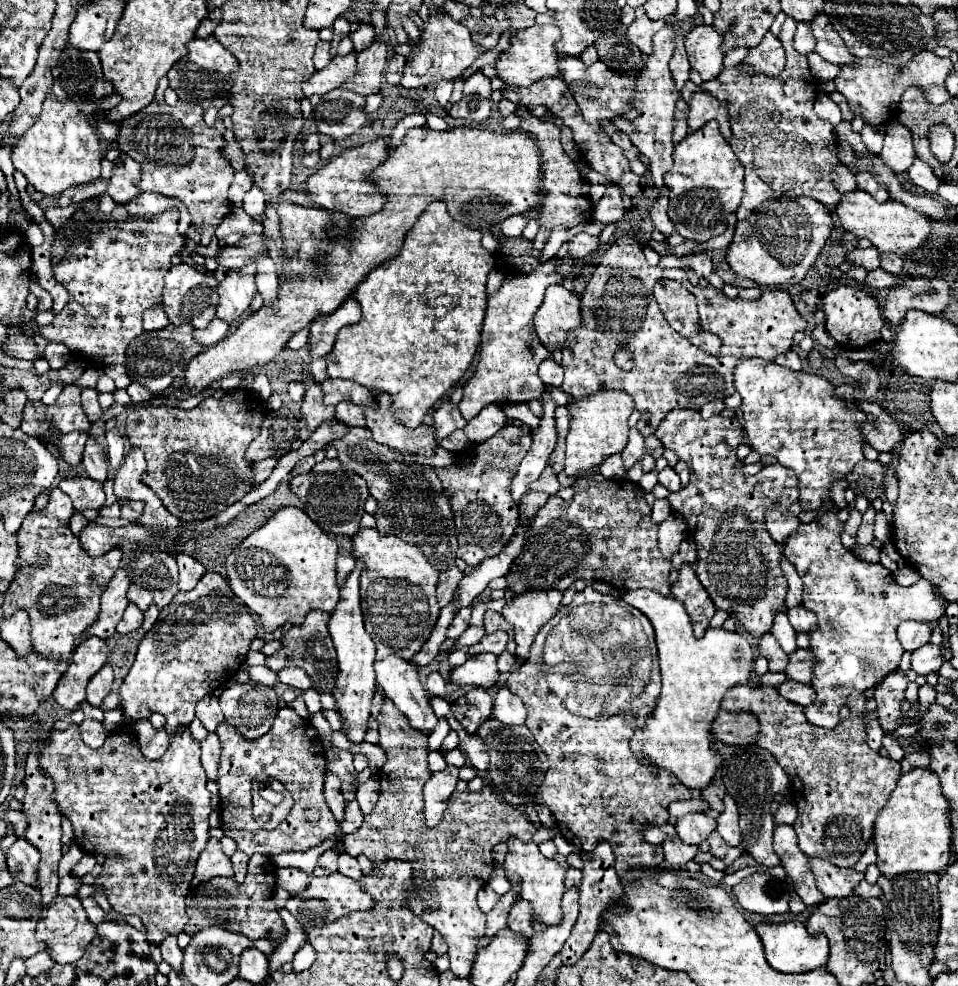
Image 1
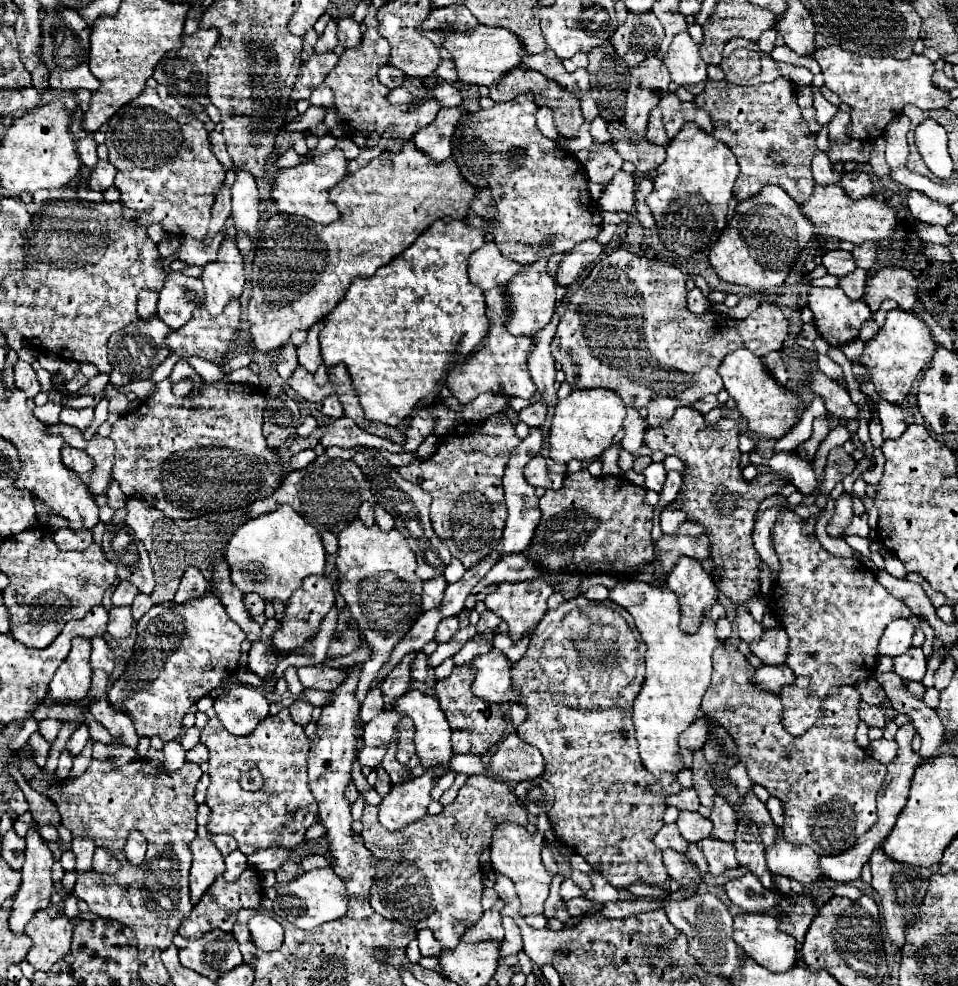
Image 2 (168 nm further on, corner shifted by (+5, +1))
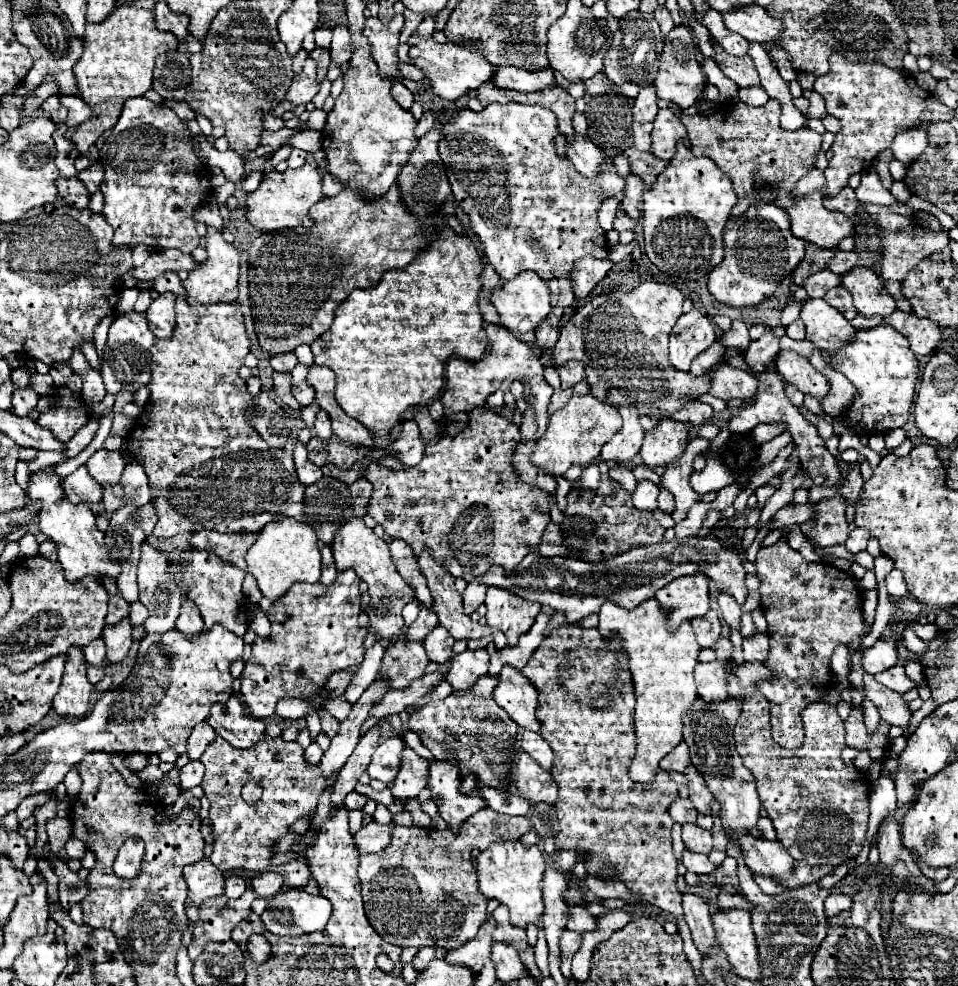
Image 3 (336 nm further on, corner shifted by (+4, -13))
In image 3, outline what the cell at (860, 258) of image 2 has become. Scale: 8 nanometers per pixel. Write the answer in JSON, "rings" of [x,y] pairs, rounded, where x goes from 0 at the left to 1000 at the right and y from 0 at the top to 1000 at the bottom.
{"rings":[[[872,257],[872,261],[863,267],[863,273],[872,275],[874,279],[886,277],[892,271],[892,267],[888,265],[888,259],[892,259],[892,257]]]}

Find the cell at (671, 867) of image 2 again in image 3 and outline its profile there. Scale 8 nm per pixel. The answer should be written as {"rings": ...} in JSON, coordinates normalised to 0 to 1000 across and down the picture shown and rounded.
{"rings":[[[715,906],[713,908],[713,922],[715,922],[715,932],[721,942],[725,960],[730,962],[730,967],[736,969],[746,954],[740,918],[732,910],[728,910],[723,906]]]}

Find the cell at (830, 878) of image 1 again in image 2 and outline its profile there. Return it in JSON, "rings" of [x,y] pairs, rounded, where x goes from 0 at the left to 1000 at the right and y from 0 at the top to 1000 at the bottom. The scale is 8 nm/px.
{"rings":[[[812,845],[812,853],[808,853],[808,857],[800,859],[800,875],[808,887],[831,891],[839,900],[846,900],[848,894],[858,889],[854,867],[846,859],[825,857],[816,845]]]}

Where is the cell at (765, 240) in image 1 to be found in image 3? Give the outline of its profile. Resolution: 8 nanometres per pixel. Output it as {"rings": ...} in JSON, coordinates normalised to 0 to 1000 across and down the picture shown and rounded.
{"rings":[[[788,206],[776,218],[763,220],[755,234],[755,244],[757,244],[757,263],[740,277],[738,289],[740,289],[740,297],[748,305],[765,311],[792,309],[796,303],[803,303],[817,287],[817,283],[836,267],[842,253],[842,246],[826,236],[822,214],[815,210],[809,210],[807,206]]]}

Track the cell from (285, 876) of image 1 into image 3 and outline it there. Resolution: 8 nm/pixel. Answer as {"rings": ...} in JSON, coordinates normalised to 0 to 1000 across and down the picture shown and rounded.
{"rings":[[[316,871],[295,877],[293,883],[295,883],[300,900],[318,900],[320,891],[325,889],[325,883],[323,883],[323,879],[320,879],[320,875]]]}

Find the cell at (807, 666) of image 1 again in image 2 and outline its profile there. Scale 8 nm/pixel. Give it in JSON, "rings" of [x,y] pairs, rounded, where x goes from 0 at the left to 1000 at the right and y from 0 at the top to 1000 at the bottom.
{"rings":[[[797,638],[795,646],[783,652],[785,664],[800,674],[816,674],[820,670],[823,644],[818,638]]]}

